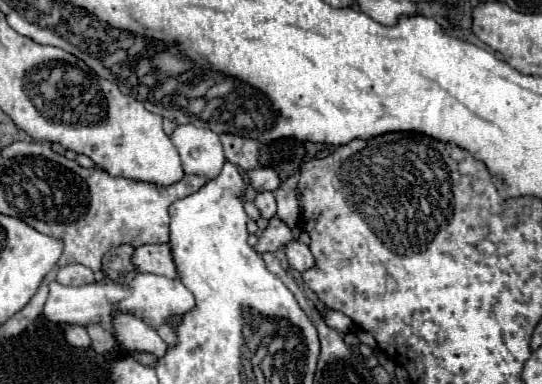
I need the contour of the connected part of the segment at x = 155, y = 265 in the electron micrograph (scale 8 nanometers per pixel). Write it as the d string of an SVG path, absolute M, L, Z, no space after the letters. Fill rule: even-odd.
M169 244L139 246L133 254L133 264L137 266L137 272L151 272L165 278L177 276L177 266L173 262Z

